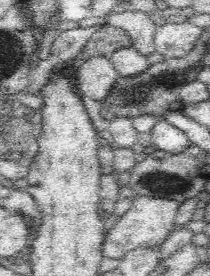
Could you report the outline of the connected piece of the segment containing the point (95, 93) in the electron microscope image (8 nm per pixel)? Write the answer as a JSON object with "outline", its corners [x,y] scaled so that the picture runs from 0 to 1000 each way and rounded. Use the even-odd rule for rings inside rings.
{"outline":[[[448,203],[371,246],[357,275],[362,319],[386,348],[424,348],[438,362],[486,370],[567,275],[524,210]]]}

